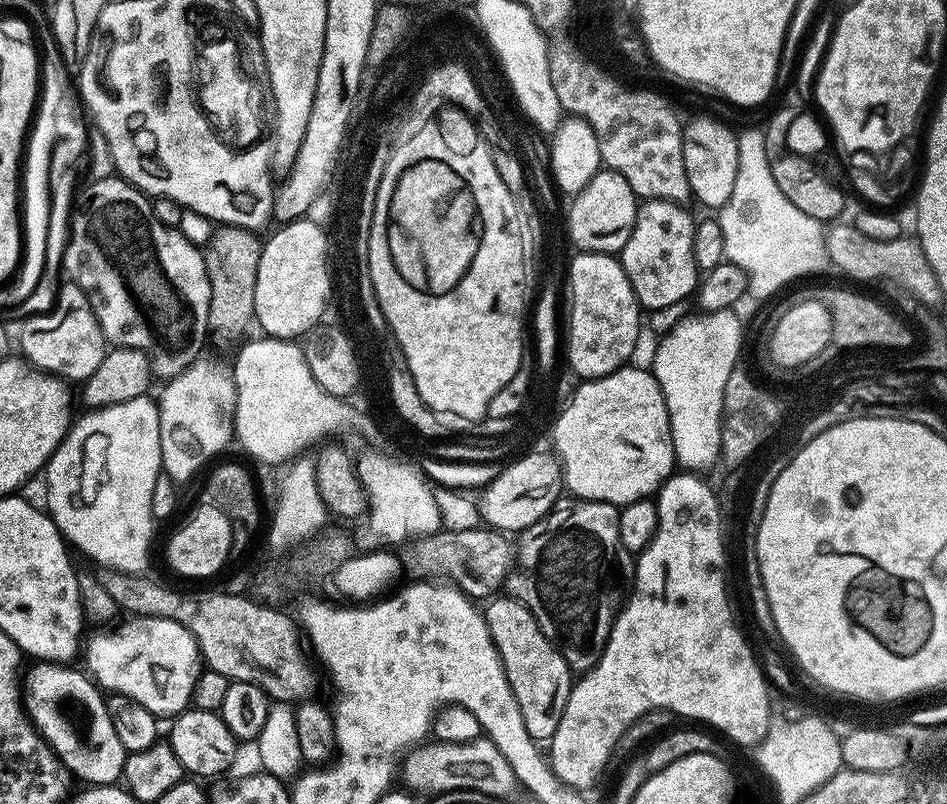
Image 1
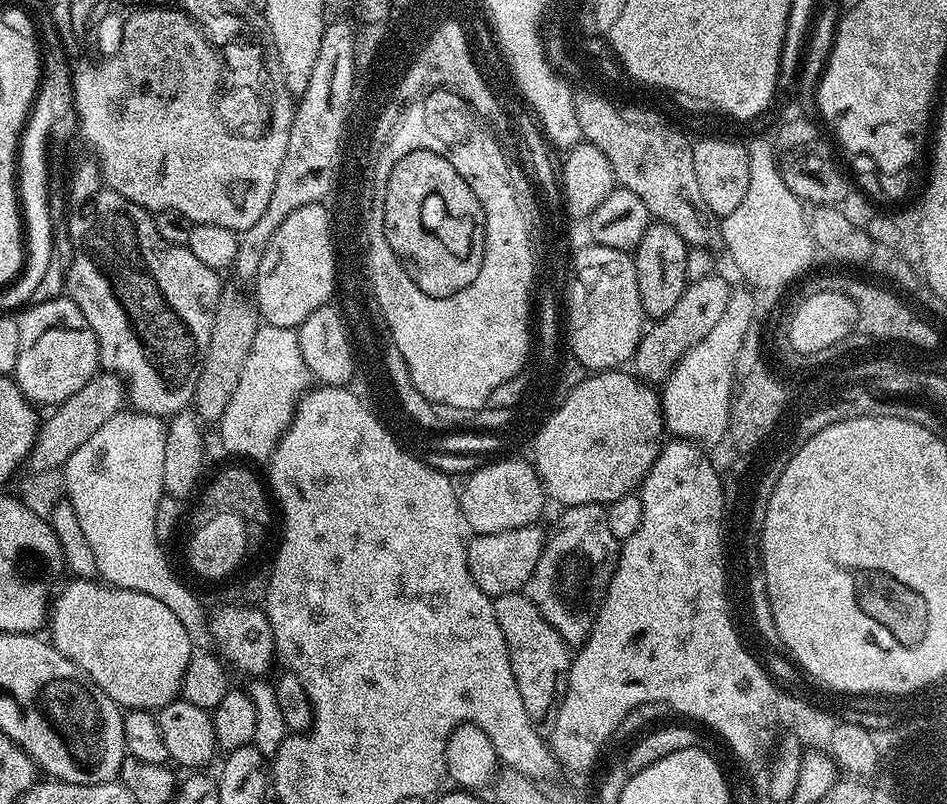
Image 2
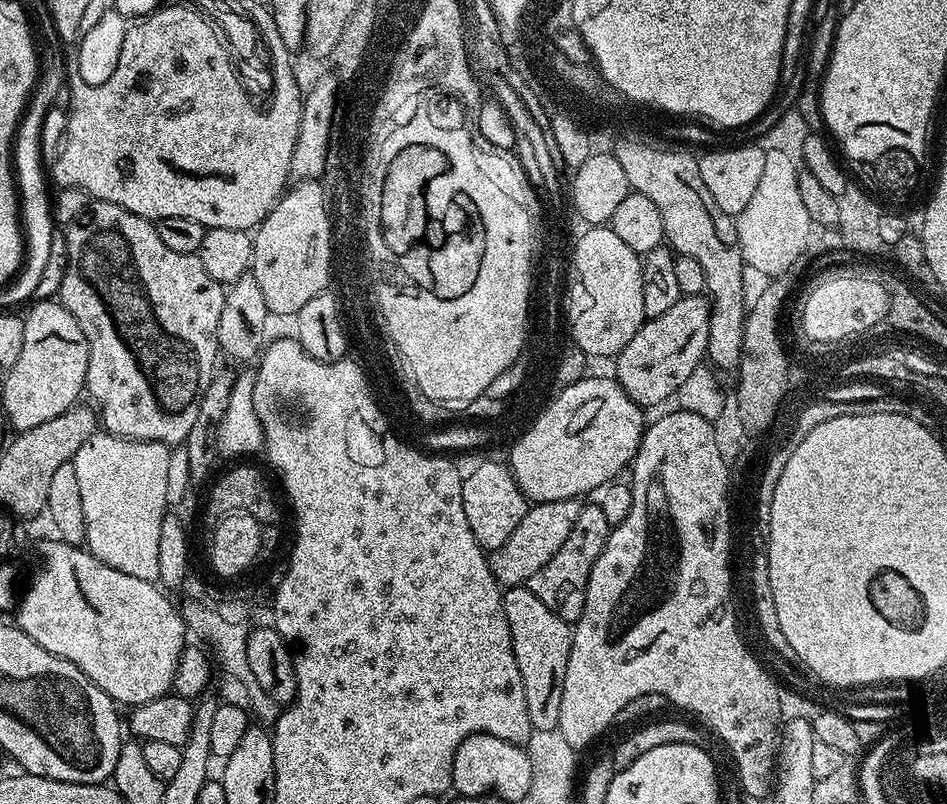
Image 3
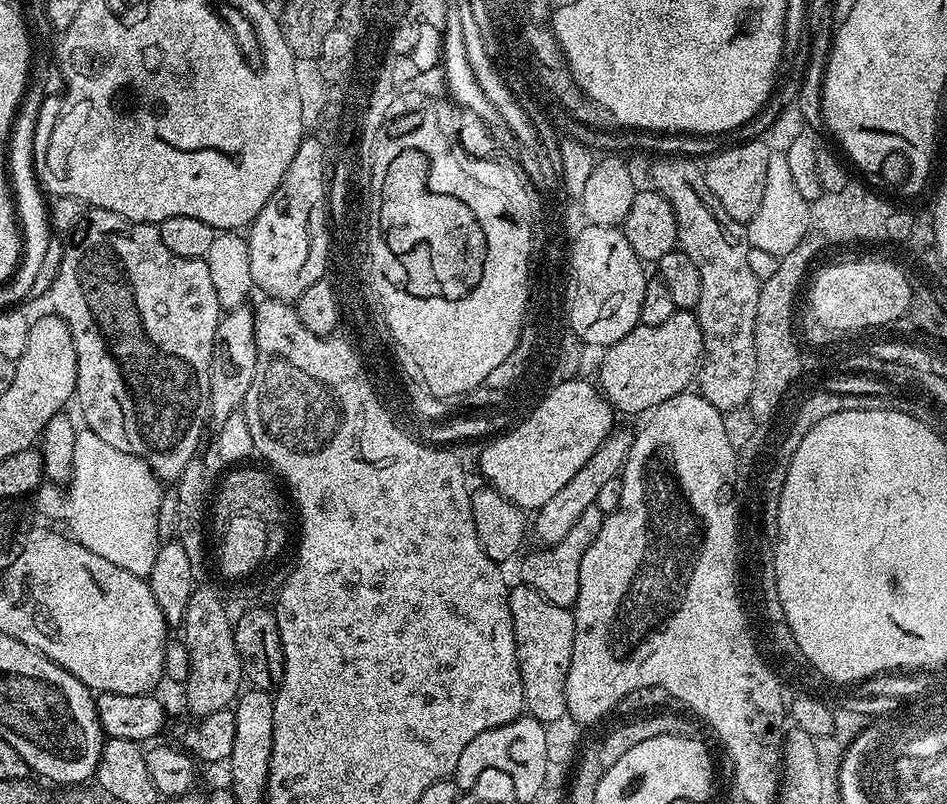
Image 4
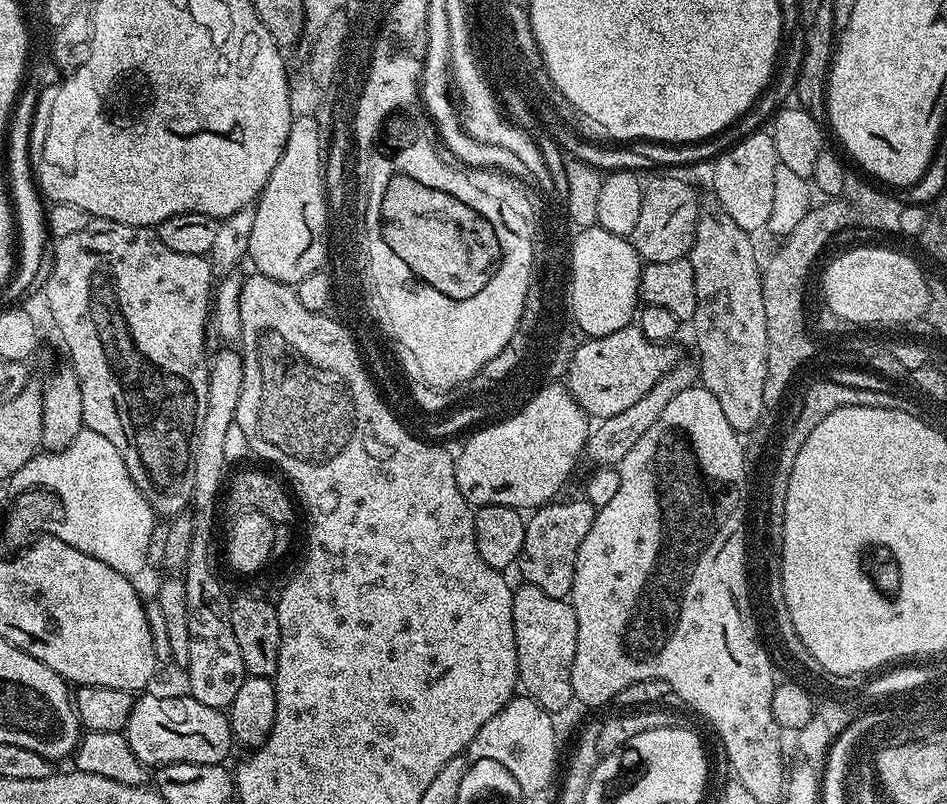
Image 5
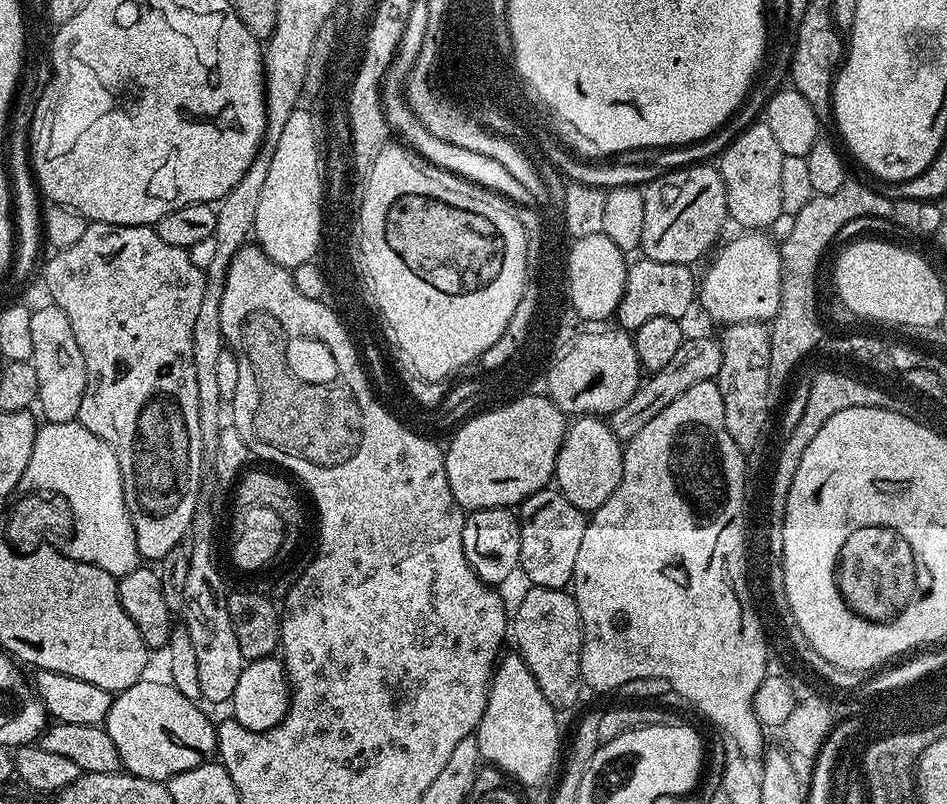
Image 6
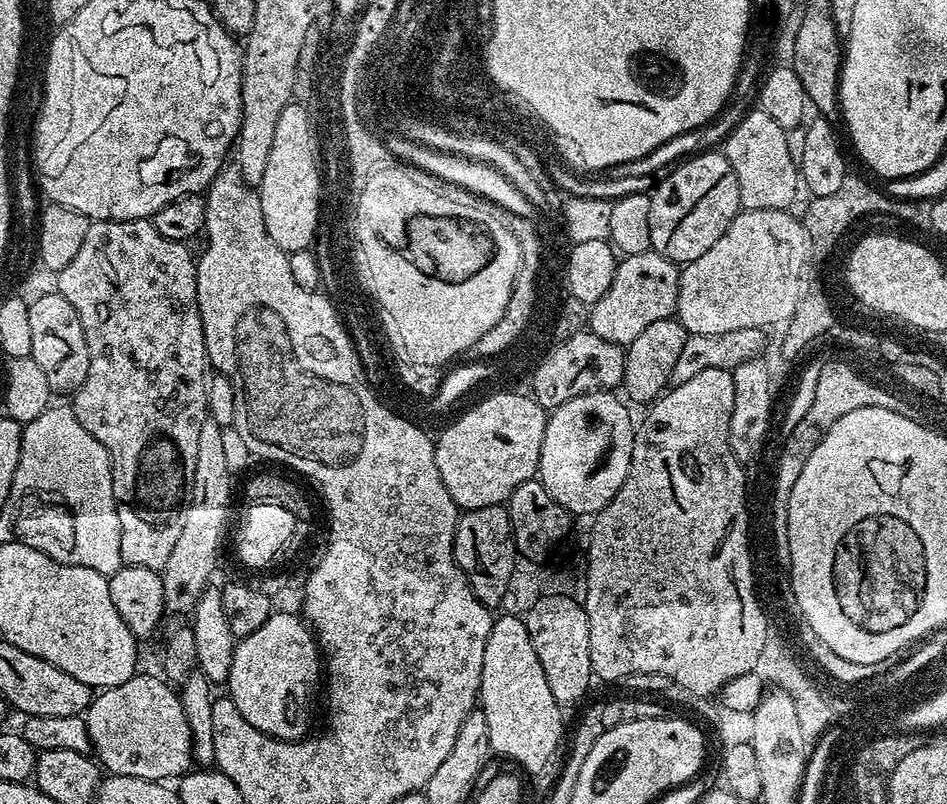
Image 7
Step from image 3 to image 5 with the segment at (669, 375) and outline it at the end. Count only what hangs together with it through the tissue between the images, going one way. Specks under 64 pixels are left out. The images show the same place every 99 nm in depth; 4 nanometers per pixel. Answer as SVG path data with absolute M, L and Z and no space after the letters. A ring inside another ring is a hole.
M639 326L614 330L614 334L593 336L580 344L568 364L566 387L568 393L589 417L597 421L614 418L614 414L634 406L678 362L671 343L655 344Z

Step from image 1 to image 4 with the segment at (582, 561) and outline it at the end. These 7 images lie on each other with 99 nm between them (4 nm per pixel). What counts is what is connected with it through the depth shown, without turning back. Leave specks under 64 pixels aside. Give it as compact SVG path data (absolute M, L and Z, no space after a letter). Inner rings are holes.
M595 506L582 510L582 518L574 522L574 530L562 538L562 542L537 547L537 552L532 552L520 564L520 577L523 583L530 585L542 598L554 602L554 606L572 608L578 598L578 570L582 562L582 554L590 550L596 532L602 530L605 513Z

